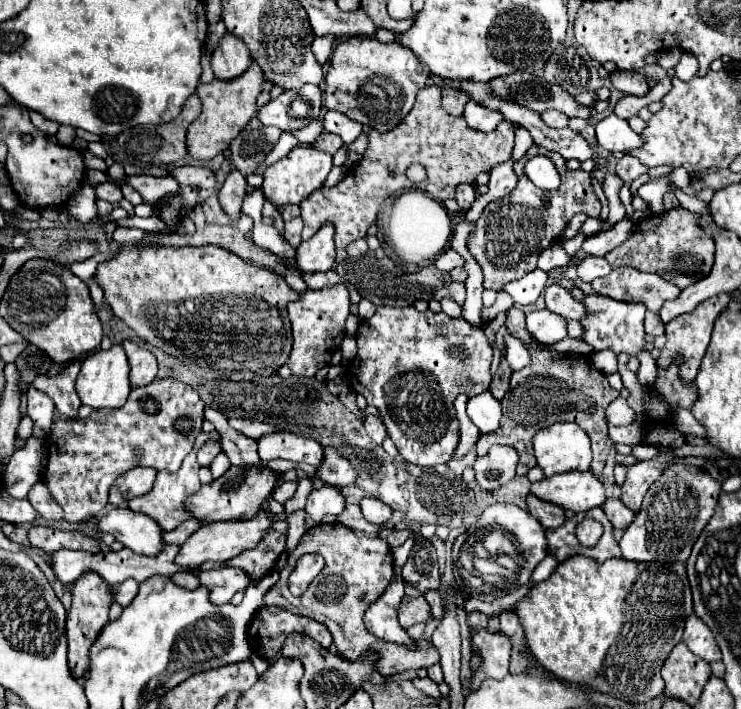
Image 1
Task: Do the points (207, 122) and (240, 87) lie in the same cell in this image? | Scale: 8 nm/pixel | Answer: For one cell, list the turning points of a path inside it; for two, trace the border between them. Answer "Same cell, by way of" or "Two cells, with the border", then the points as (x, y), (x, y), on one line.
Same cell, by way of (224, 103)

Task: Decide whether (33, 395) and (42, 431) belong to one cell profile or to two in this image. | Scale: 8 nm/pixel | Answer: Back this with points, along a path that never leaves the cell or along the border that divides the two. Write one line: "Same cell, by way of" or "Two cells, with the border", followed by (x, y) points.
Same cell, by way of (47, 403)

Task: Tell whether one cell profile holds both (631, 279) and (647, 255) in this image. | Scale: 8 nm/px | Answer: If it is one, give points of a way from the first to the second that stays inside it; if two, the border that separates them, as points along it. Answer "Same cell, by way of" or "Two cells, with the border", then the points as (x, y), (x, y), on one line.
Two cells, with the border (613, 268), (617, 269), (621, 266), (628, 266), (638, 271), (655, 273), (682, 290)

